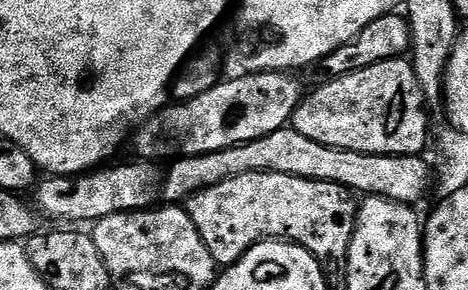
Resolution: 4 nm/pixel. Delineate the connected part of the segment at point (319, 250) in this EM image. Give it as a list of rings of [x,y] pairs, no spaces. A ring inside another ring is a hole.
[[[278,173],[239,175],[201,193],[194,193],[187,202],[189,218],[195,223],[207,251],[211,251],[211,255],[221,267],[234,265],[251,246],[266,239],[292,241],[294,245],[303,247],[322,263],[344,262],[346,255],[349,254],[351,235],[354,223],[357,221],[357,207],[358,202],[354,194],[339,183],[323,183]]]

